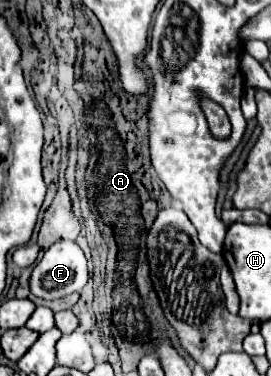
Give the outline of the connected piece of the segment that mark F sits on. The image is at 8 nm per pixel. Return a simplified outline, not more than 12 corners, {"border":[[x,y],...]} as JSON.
{"border":[[75,241],[51,245],[29,289],[53,301],[87,283]]}

